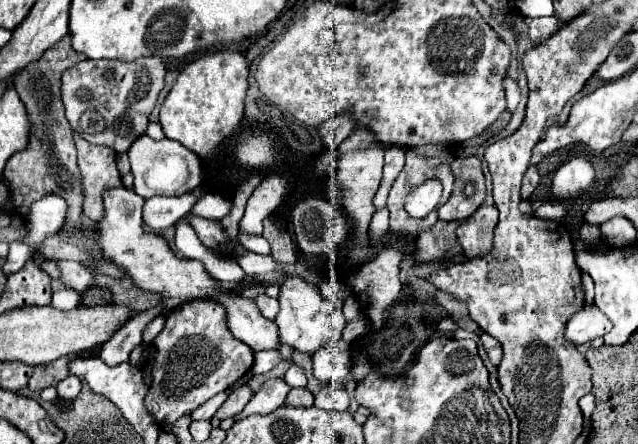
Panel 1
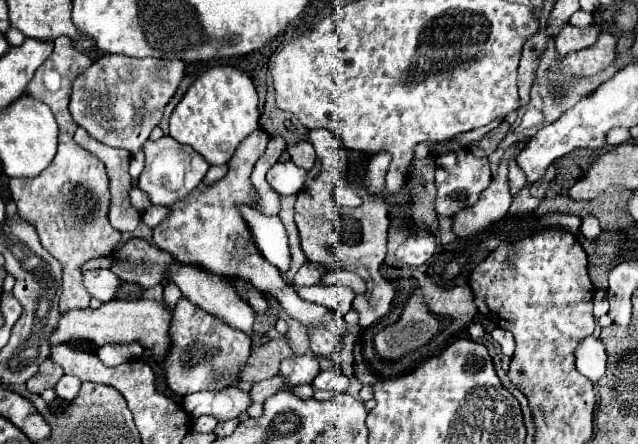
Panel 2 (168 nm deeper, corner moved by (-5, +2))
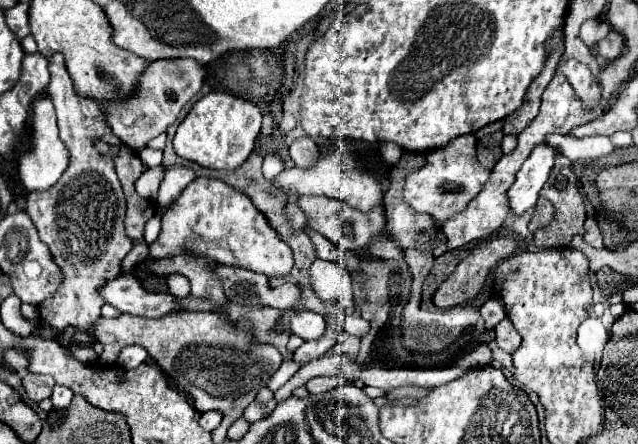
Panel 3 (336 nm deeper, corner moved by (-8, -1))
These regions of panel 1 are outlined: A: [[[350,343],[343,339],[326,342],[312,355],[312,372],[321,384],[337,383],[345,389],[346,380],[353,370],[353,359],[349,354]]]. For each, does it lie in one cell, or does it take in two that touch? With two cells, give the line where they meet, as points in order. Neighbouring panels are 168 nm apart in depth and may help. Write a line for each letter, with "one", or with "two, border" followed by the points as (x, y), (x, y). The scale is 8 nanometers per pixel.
A: one

